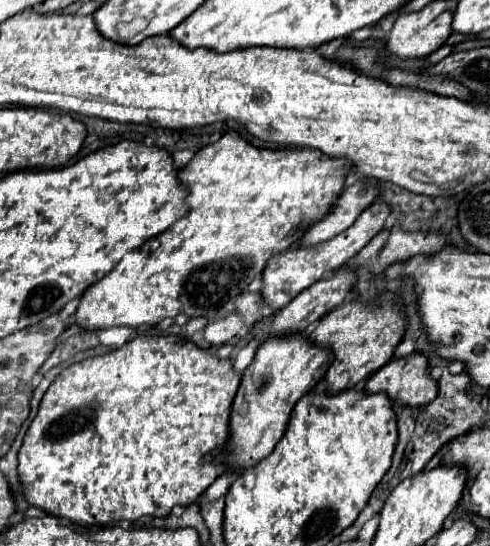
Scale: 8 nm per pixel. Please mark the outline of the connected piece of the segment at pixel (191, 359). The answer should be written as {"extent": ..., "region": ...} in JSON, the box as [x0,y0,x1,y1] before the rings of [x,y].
{"extent":[18,336,240,526],"region":[[[138,336],[126,342],[118,350],[72,364],[62,374],[58,374],[58,378],[46,390],[40,402],[40,410],[36,418],[32,420],[24,436],[22,448],[18,452],[18,478],[20,478],[20,486],[22,486],[22,494],[26,502],[30,506],[42,508],[44,512],[52,516],[76,522],[78,526],[112,526],[120,520],[136,522],[144,514],[168,516],[174,506],[192,504],[220,474],[224,474],[224,466],[212,464],[212,458],[226,446],[228,416],[230,416],[230,406],[236,396],[238,384],[240,384],[240,374],[234,372],[230,360],[218,360],[208,350],[200,350],[198,346],[194,346],[192,342],[180,336]]]}

